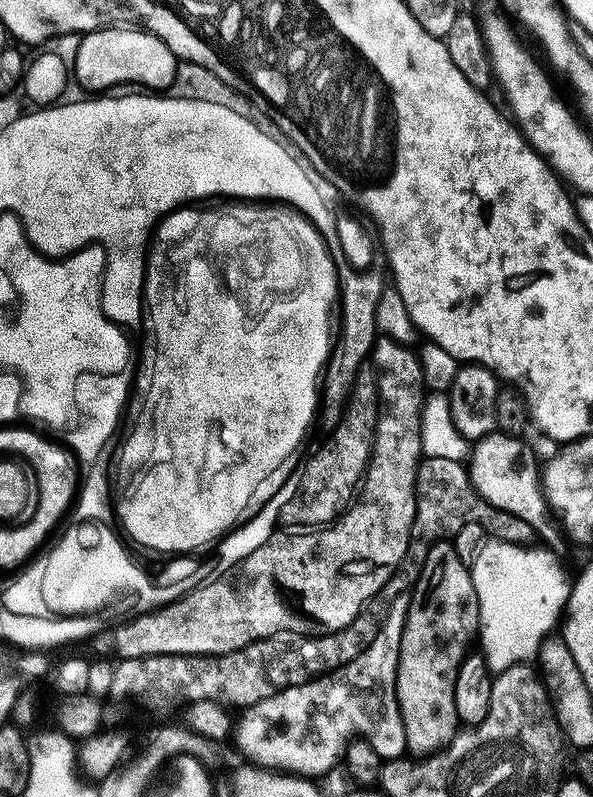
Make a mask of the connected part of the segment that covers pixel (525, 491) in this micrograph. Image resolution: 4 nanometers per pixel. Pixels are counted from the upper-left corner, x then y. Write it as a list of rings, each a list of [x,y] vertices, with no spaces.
[[[494,431],[481,440],[475,441],[470,448],[470,459],[466,467],[473,488],[490,506],[510,515],[524,516],[528,512],[549,511],[544,499],[542,472],[536,468],[536,460],[521,437],[508,436],[502,431]]]

